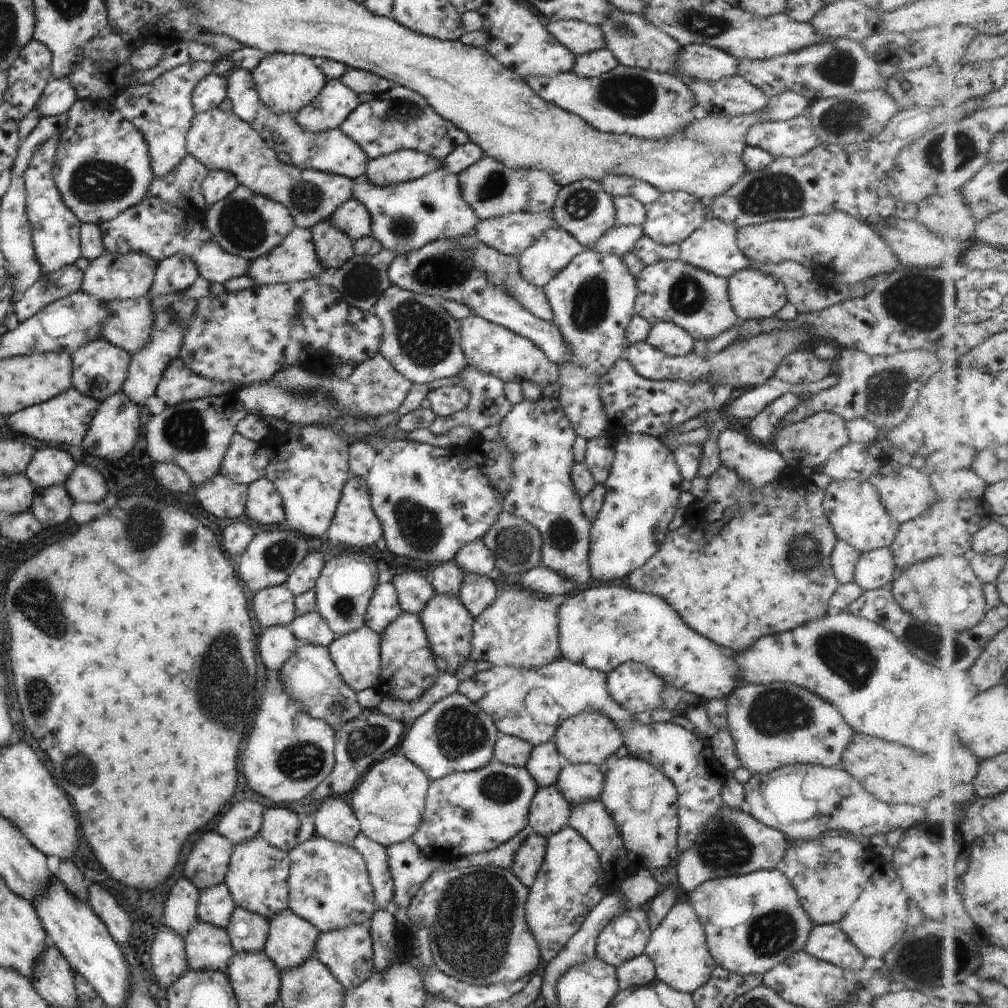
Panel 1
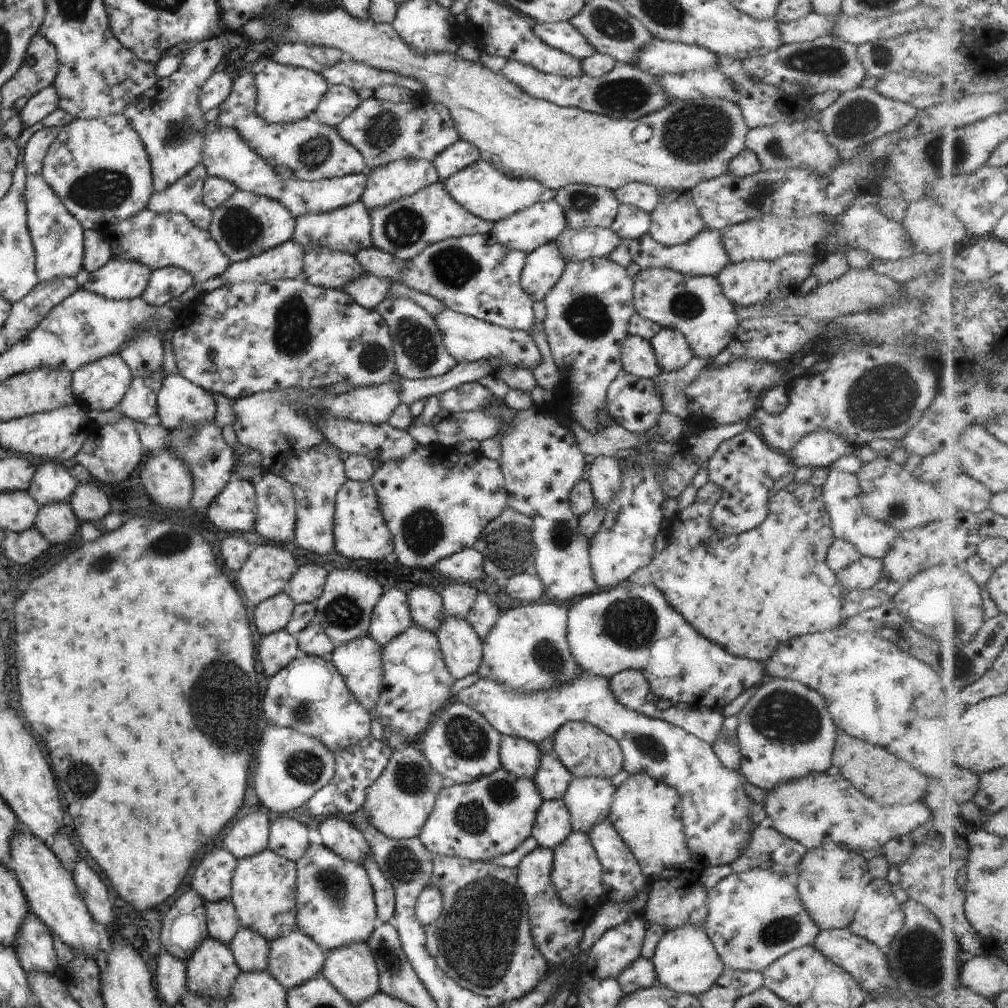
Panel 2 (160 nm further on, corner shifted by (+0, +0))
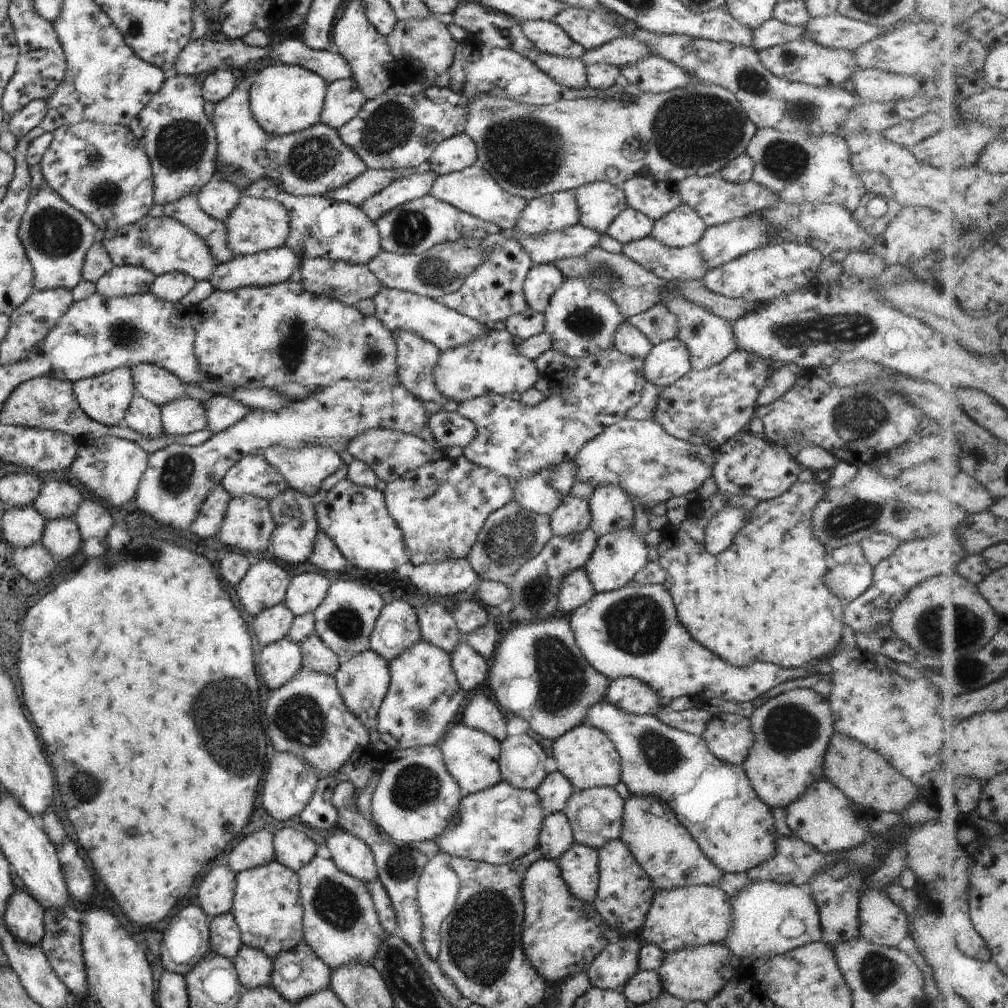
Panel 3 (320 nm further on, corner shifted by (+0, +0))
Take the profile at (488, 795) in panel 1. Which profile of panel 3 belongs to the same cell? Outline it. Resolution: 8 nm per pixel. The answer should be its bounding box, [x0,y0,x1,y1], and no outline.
[431,780,544,865]

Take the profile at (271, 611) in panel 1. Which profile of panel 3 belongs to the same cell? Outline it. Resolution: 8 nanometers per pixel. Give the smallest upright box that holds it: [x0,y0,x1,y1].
[251,602,293,647]

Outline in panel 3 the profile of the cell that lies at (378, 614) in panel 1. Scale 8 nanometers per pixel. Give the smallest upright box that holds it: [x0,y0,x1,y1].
[368,600,420,662]

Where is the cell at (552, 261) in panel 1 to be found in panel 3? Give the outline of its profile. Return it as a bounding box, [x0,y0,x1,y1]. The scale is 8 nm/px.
[521,263,563,315]

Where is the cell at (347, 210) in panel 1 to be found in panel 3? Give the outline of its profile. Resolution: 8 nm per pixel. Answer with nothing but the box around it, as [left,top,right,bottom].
[272,190,380,265]

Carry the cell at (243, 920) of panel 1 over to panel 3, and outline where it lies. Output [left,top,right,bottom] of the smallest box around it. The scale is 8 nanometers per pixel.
[230,944,272,989]

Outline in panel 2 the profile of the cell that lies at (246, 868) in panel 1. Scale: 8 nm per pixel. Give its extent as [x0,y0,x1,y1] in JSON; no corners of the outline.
[229,849,296,942]

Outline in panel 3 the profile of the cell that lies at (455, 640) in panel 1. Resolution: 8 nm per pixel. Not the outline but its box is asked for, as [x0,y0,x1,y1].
[449,636,488,694]

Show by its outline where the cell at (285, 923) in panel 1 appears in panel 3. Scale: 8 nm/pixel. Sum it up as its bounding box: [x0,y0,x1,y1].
[270,942,330,1006]

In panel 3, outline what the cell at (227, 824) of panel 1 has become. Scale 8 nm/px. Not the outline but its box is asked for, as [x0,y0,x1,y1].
[225,830,274,874]

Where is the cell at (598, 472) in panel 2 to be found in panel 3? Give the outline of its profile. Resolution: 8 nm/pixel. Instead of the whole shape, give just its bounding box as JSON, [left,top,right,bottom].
[588,484,634,537]

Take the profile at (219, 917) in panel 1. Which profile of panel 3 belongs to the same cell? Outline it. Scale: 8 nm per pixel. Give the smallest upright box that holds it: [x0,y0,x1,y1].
[207,913,242,960]

